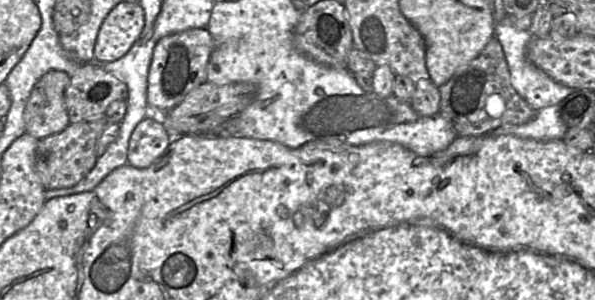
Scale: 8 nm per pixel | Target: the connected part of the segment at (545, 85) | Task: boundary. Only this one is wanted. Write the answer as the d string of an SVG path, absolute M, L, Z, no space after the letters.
M506 16L501 21L495 23L493 37L495 37L502 46L513 88L532 109L538 111L545 107L557 105L566 96L577 90L555 81L529 61L527 58L527 47L533 37L528 30L518 30L512 24L511 17Z

